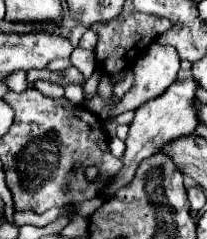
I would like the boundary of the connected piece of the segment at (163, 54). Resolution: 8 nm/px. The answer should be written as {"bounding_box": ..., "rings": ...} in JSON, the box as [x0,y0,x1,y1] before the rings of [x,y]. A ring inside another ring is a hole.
{"bounding_box":[108,43,179,119],"rings":[[[153,43],[145,55],[141,55],[133,63],[133,87],[125,93],[125,97],[111,109],[108,119],[117,117],[119,113],[125,113],[131,109],[137,109],[149,99],[159,97],[165,93],[165,89],[177,79],[179,71],[179,55],[173,47],[169,45],[159,45]]]}

